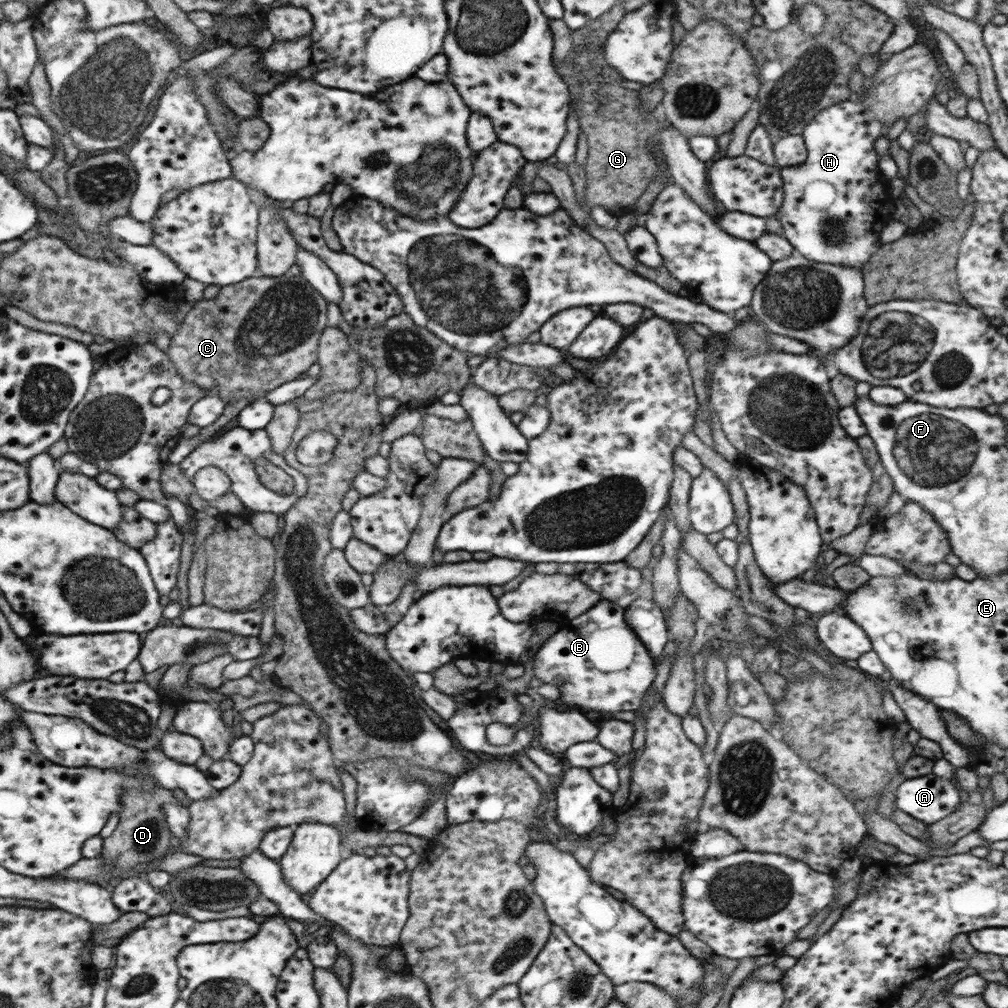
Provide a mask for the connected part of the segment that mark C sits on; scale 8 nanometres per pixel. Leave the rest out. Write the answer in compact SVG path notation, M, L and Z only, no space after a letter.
M289 272L282 276L267 277L256 276L250 279L244 279L242 283L228 285L218 289L218 296L210 300L201 299L196 302L195 306L186 314L183 322L179 326L179 331L171 339L170 359L178 367L178 371L182 373L184 379L192 380L194 384L198 384L200 388L207 390L208 394L213 392L226 403L235 398L238 401L240 398L248 398L249 396L264 397L267 392L278 388L284 382L290 382L298 378L302 372L306 372L312 364L318 362L317 348L322 331L327 327L328 323L328 308L327 300L302 276L295 276Z

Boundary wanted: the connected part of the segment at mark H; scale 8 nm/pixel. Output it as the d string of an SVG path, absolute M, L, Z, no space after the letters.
M845 100L816 113L804 127L807 159L796 167L780 170L784 197L775 218L784 227L784 237L795 251L824 264L861 268L880 248L881 232L891 219L894 198L888 189L888 179L880 173L879 156L874 150L876 138L882 136L881 123L861 102Z

